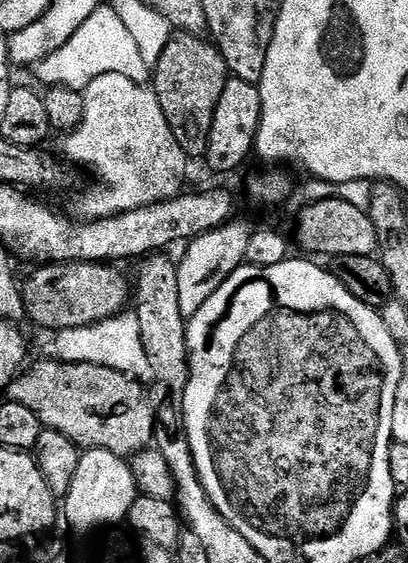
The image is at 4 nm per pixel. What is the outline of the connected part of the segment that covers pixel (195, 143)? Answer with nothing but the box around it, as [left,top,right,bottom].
[150,31,228,160]

